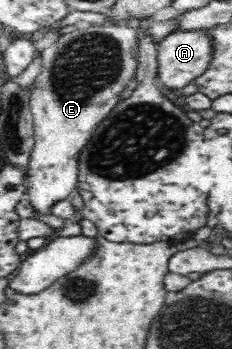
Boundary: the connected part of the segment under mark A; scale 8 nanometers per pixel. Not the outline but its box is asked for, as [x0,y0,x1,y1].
[157,30,212,90]

